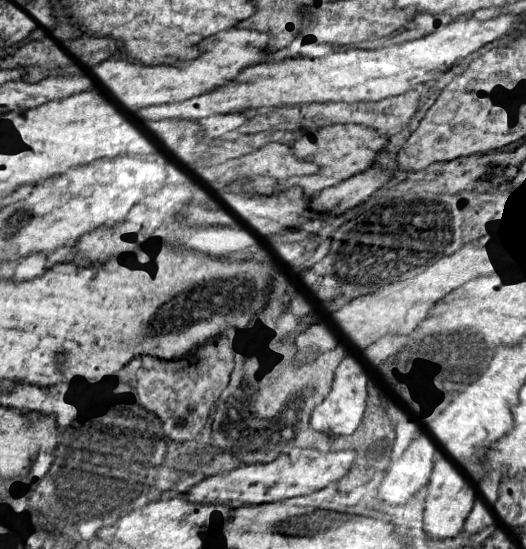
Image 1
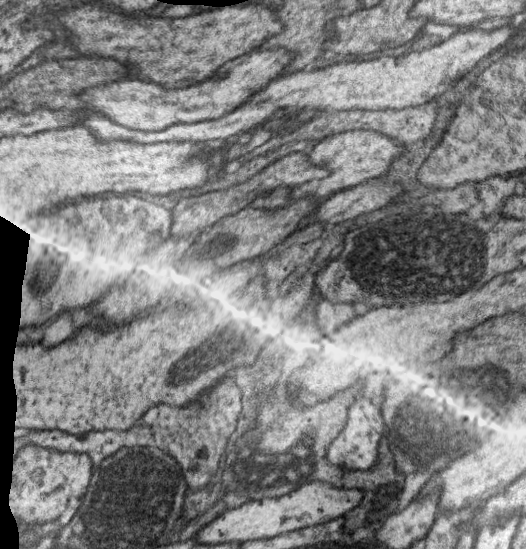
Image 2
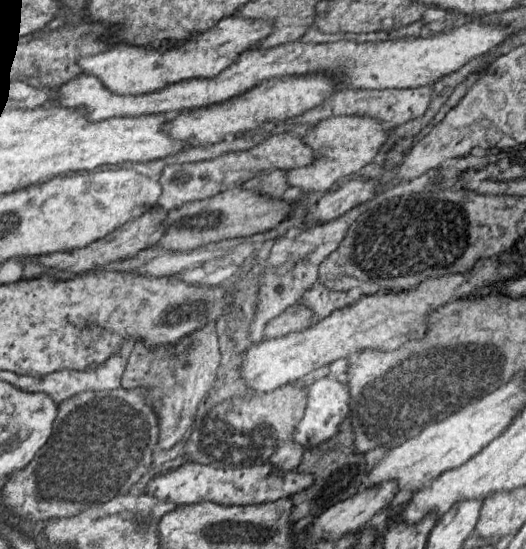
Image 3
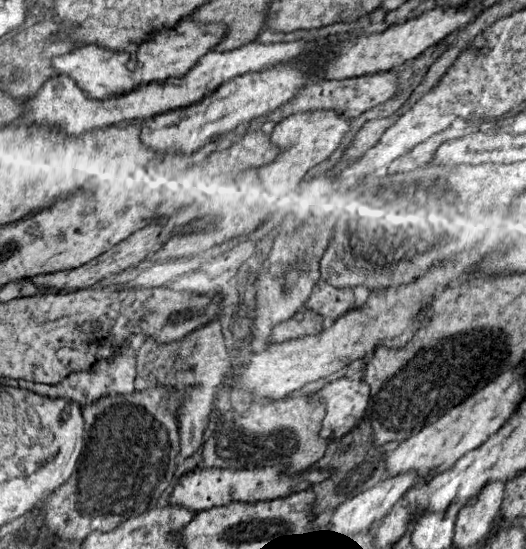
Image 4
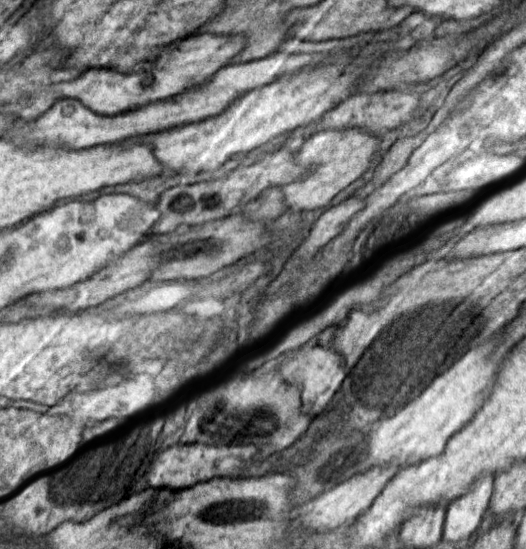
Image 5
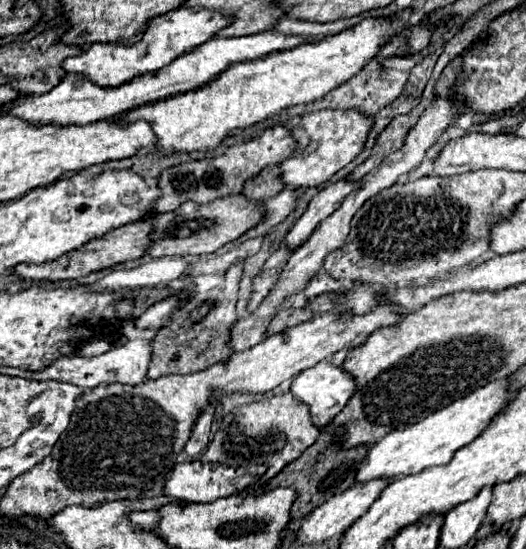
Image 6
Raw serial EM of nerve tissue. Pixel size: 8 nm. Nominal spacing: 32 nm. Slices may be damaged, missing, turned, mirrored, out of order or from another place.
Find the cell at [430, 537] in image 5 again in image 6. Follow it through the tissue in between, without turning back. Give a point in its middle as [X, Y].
[416, 542]

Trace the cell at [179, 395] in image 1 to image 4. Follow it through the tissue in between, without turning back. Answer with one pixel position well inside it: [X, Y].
[196, 364]

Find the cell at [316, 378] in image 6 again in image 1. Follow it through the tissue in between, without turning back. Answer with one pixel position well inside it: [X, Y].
[340, 415]

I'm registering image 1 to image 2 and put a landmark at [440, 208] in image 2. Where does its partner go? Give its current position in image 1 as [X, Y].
[410, 190]

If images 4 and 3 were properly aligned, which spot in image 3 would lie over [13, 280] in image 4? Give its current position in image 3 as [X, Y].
[11, 260]

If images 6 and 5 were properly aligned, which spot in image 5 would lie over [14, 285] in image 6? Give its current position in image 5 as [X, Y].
[26, 317]

